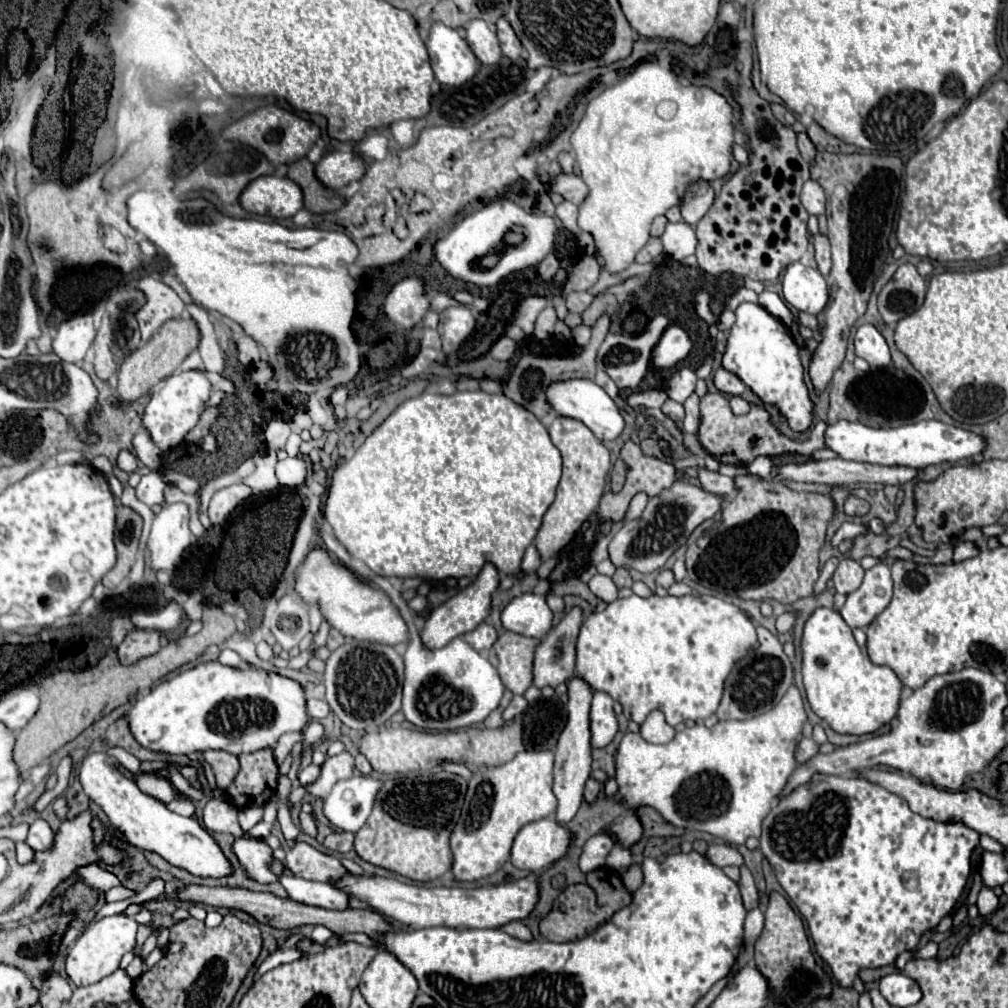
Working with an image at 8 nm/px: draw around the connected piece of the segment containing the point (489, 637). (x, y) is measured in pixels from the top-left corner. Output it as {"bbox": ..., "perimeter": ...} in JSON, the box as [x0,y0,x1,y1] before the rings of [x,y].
{"bbox":[462,623,498,653],"perimeter":[[[480,623],[474,631],[462,635],[462,639],[464,639],[466,643],[470,643],[470,645],[472,645],[476,651],[480,651],[480,653],[488,651],[488,649],[494,645],[496,637],[498,637],[498,635],[496,635],[496,631],[494,631],[494,627],[492,627],[490,623]]]}

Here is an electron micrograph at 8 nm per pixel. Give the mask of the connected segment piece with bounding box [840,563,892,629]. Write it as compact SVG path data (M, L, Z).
M878 563L866 571L862 585L848 595L840 615L854 629L866 629L878 613L882 613L892 599L892 579L890 567Z

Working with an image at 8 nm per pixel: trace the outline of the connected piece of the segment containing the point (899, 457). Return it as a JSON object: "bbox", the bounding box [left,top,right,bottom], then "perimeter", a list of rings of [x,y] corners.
{"bbox":[824,421,986,469],"perimeter":[[[836,421],[828,423],[824,431],[824,447],[834,451],[840,459],[876,463],[876,465],[906,465],[914,469],[924,469],[936,463],[954,463],[984,451],[986,441],[968,429],[946,425],[942,421],[918,421],[912,425],[896,429],[874,429],[860,421]]]}

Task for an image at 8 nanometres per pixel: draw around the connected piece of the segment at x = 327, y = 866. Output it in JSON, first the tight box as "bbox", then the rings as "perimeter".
{"bbox":[286,841,346,881],"perimeter":[[[296,841],[288,851],[286,867],[290,867],[296,877],[300,877],[298,871],[306,871],[306,875],[302,877],[312,881],[326,881],[330,879],[330,875],[342,875],[342,871],[346,871],[334,855],[316,851],[312,845],[302,841]]]}

